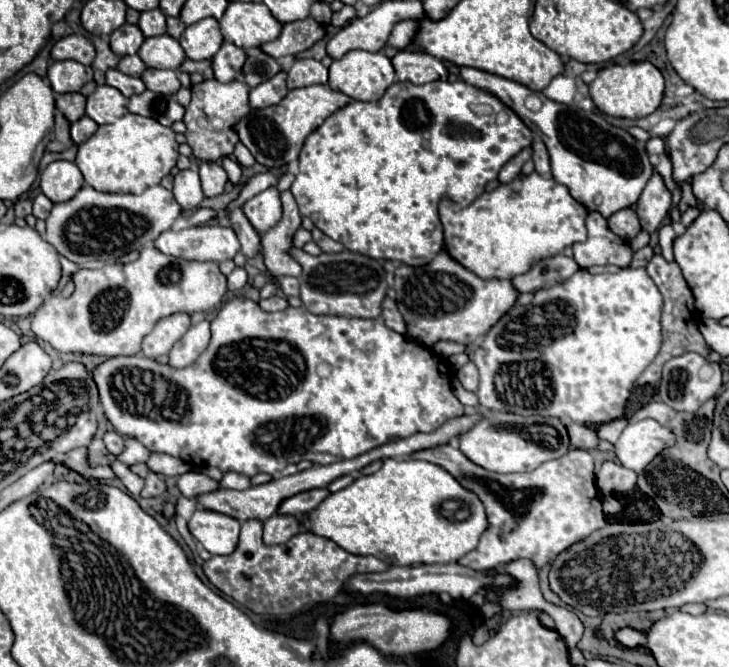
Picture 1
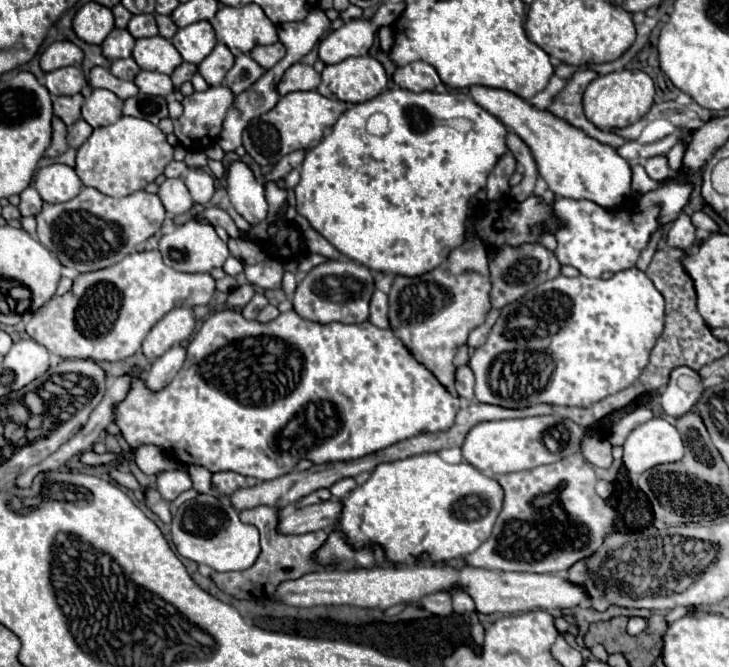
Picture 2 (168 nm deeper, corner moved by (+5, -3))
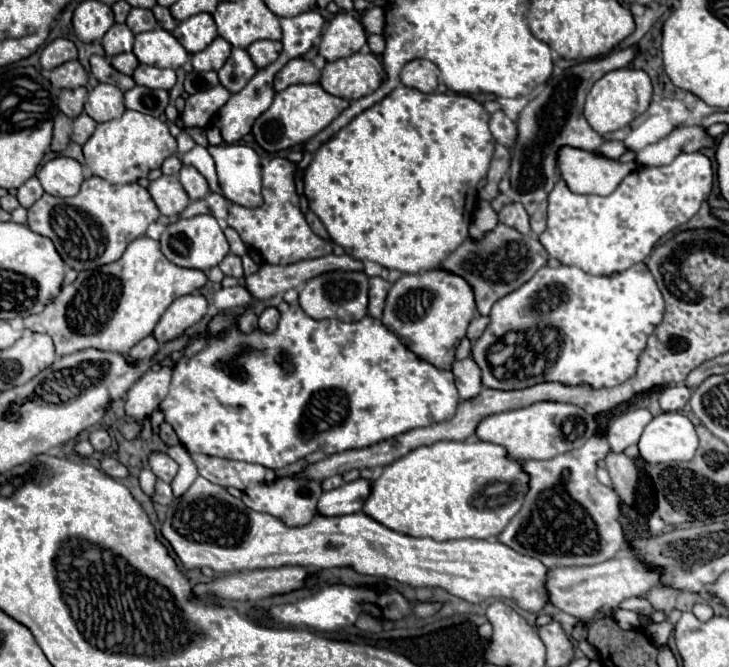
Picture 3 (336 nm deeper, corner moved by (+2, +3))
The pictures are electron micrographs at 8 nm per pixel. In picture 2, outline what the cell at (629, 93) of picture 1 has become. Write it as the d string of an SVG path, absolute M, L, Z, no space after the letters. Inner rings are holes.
M620 70L592 80L584 92L584 114L600 130L626 128L640 120L654 102L654 82L646 72L640 70Z

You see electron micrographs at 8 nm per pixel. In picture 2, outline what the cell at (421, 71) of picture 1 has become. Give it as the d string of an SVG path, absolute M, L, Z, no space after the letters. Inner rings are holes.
M412 62L398 68L394 72L394 82L410 92L424 92L424 90L432 92L442 86L436 70L426 62Z

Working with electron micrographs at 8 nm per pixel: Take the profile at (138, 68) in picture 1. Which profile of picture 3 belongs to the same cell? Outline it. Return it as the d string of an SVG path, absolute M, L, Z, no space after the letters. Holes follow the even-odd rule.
M117 54L117 56L111 58L111 64L113 64L119 72L131 76L131 74L135 72L135 68L139 66L139 60L135 58L135 54Z

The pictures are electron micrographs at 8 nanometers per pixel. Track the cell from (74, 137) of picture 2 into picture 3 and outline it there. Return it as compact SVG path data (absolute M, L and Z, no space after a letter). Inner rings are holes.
M85 112L79 114L75 120L73 120L73 134L71 134L71 140L77 142L77 144L85 144L87 138L93 134L97 122L93 118L89 118Z

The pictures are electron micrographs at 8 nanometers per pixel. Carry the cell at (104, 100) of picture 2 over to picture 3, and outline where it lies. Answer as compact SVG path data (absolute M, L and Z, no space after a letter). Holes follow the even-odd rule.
M97 84L87 96L85 112L95 122L109 122L119 118L125 112L123 92L113 84Z

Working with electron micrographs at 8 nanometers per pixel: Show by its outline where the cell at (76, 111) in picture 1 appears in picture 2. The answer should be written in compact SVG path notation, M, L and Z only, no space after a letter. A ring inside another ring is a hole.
M74 94L74 96L54 96L54 114L66 124L72 126L76 120L80 120L80 108L84 104L84 96L82 94Z

